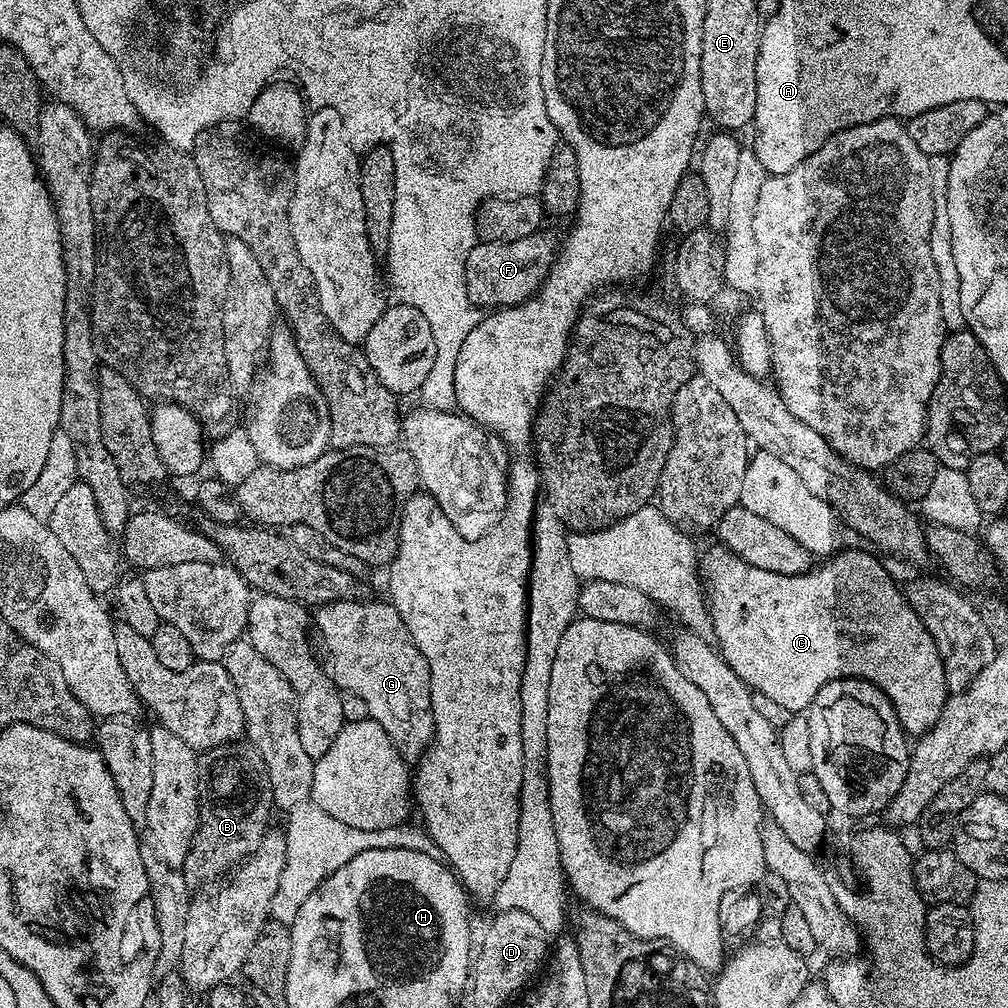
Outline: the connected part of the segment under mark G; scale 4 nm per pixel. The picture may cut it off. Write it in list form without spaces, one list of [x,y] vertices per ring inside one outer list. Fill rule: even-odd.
[[[336,600],[333,604],[321,604],[314,612],[314,628],[324,639],[336,687],[341,692],[358,694],[366,702],[369,717],[386,730],[402,759],[416,762],[428,749],[434,734],[428,659],[418,650],[392,603],[368,603]]]

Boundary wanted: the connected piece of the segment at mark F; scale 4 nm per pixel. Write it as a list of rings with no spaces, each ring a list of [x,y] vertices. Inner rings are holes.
[[[540,232],[505,244],[477,242],[466,258],[464,285],[473,305],[481,309],[511,308],[536,295],[540,283],[552,268],[553,259],[554,244],[552,248],[551,242]]]

